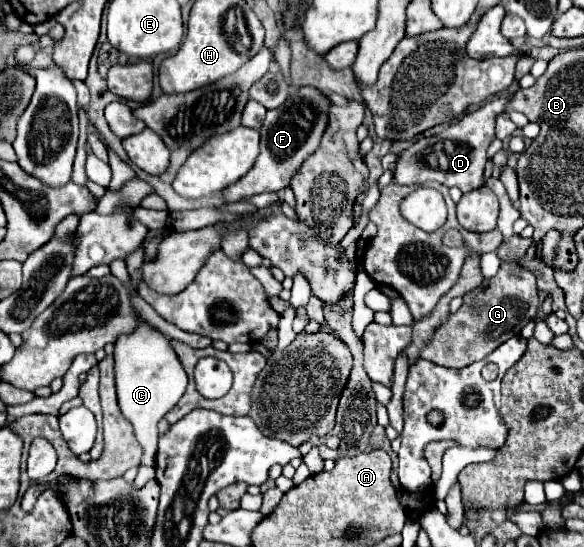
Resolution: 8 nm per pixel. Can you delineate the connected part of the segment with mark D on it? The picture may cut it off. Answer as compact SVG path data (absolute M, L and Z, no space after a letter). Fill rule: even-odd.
M494 98L492 102L486 102L478 110L466 114L462 120L442 130L438 136L420 138L410 148L402 150L392 168L394 184L406 186L406 184L422 184L426 180L434 180L444 186L458 186L462 192L470 192L484 186L486 152L496 136L494 118L496 114L504 112L504 102L508 102L508 98Z

